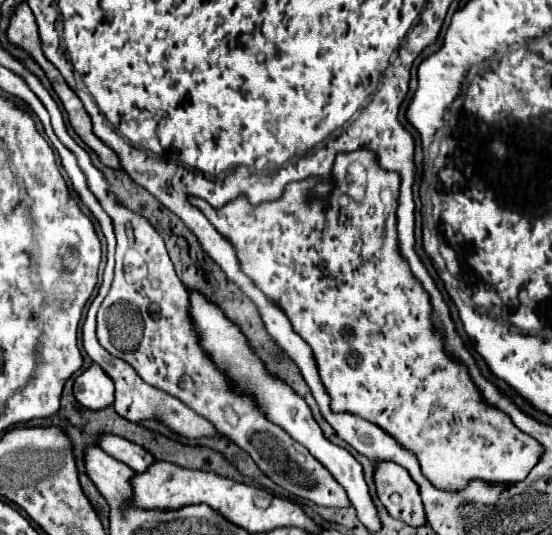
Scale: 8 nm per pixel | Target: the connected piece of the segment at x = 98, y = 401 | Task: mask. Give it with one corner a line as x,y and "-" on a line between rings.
97,363
75,379
73,393
75,399
87,409
105,409
115,401
113,381
107,379
107,373

